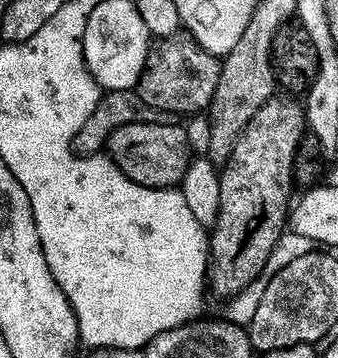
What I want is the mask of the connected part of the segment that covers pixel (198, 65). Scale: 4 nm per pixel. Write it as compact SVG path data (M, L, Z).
M178 33L151 46L136 92L147 108L159 113L171 111L174 115L194 115L209 108L221 72L219 56L199 47L189 34Z

